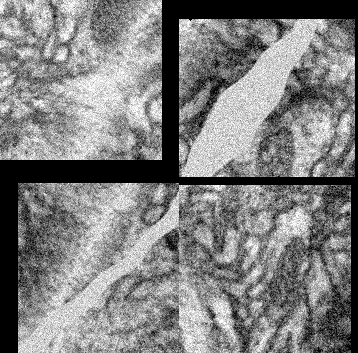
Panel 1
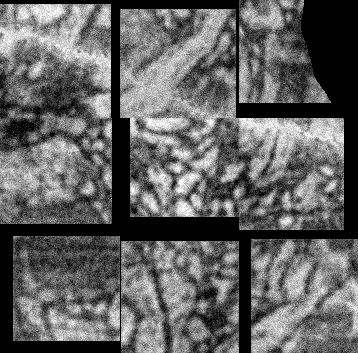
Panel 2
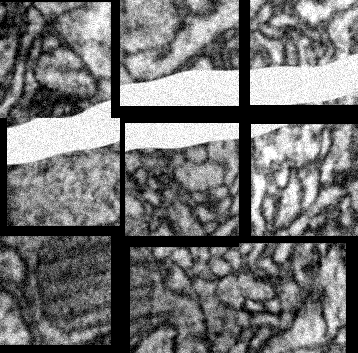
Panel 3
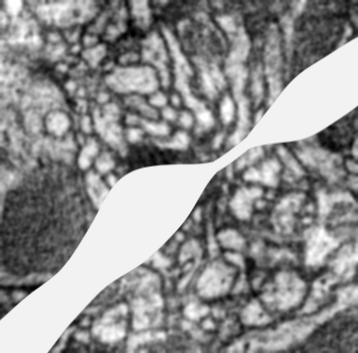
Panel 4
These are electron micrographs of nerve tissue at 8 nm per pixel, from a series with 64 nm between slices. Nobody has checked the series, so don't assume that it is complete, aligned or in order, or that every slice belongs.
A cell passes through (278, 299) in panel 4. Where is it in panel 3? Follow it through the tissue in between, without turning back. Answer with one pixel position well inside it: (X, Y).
(309, 331)

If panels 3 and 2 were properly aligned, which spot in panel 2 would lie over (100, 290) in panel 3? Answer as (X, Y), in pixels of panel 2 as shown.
(91, 262)

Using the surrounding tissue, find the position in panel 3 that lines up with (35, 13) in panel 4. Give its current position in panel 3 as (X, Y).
(68, 38)

